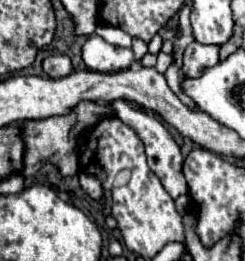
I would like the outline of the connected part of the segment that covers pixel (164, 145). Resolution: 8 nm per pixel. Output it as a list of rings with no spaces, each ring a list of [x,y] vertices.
[[[113,100],[113,102],[109,102],[107,106],[115,112],[117,118],[121,118],[127,126],[131,126],[131,128],[139,134],[139,138],[141,138],[143,144],[145,144],[149,168],[157,174],[157,178],[161,180],[161,184],[165,186],[165,190],[171,194],[171,198],[181,196],[181,194],[183,194],[183,186],[187,186],[187,182],[185,182],[185,178],[183,178],[183,170],[181,170],[181,166],[183,166],[183,156],[181,156],[179,146],[175,144],[175,140],[173,140],[171,134],[167,132],[167,128],[165,128],[157,118],[145,114],[145,112],[139,110],[139,108],[133,108],[133,106],[131,106],[129,102],[125,102],[125,100]]]

